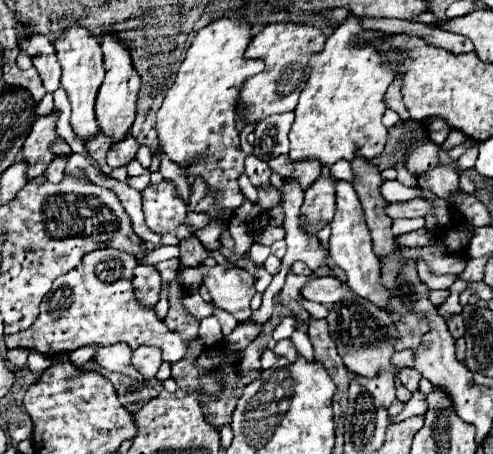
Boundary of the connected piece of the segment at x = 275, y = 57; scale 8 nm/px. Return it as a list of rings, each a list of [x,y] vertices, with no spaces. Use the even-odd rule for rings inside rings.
[[[272,23],[266,25],[256,37],[252,37],[248,49],[246,49],[246,59],[262,59],[264,61],[264,71],[246,79],[242,85],[242,91],[238,95],[238,107],[244,109],[242,119],[246,125],[258,123],[268,115],[274,113],[284,113],[284,111],[294,111],[298,105],[300,91],[310,77],[310,67],[308,59],[310,55],[322,51],[326,37],[320,33],[320,29],[310,27],[310,25],[286,25],[286,23]],[[292,65],[304,67],[304,69],[288,69]]]

